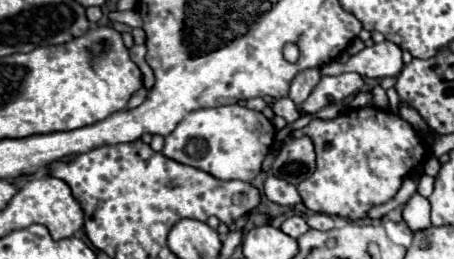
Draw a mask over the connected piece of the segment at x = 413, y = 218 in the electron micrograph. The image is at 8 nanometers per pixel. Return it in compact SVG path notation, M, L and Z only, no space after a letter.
M414 194L402 212L406 224L416 232L416 230L424 230L430 226L430 214L428 214L428 200L420 194Z

